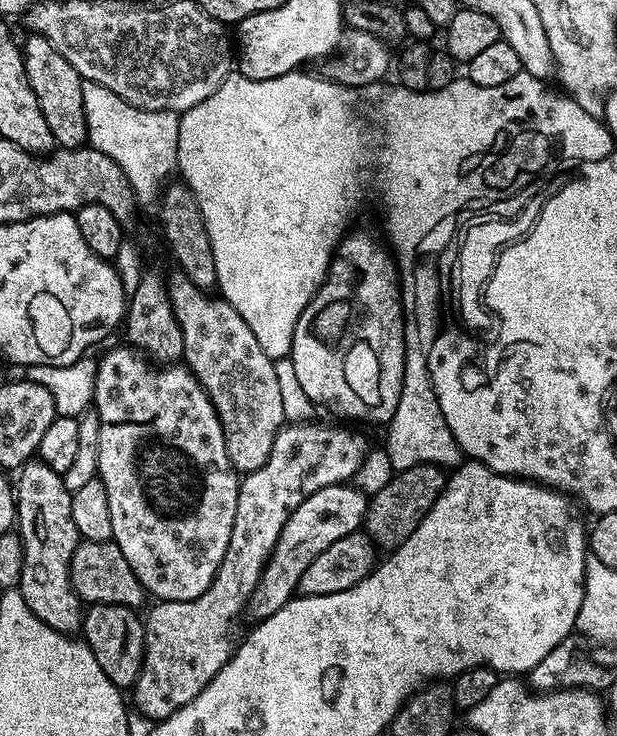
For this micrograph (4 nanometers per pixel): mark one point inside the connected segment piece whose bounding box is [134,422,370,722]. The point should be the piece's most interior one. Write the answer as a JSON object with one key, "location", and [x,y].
{"location":[186,642]}

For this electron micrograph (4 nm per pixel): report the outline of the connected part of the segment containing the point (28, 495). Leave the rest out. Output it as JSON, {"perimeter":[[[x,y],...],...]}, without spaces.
{"perimeter":[[[47,466],[32,467],[21,467],[20,477],[14,480],[16,524],[22,545],[18,590],[26,606],[46,626],[76,634],[82,628],[82,601],[72,585],[72,559],[82,537],[78,526],[74,526],[72,493],[64,485],[61,473]]]}

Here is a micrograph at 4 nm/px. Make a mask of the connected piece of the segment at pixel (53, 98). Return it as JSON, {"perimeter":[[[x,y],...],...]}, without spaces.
{"perimeter":[[[35,34],[29,37],[22,44],[26,78],[30,82],[30,90],[34,90],[34,98],[38,98],[38,106],[42,106],[42,118],[46,118],[46,126],[50,126],[50,134],[54,134],[61,149],[83,148],[88,144],[86,110],[82,102],[84,81],[78,70],[74,70],[74,66],[70,66],[54,46],[50,46],[46,37]]]}

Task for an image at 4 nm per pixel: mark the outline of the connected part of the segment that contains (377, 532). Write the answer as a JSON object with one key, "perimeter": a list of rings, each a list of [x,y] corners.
{"perimeter":[[[413,464],[411,468],[397,471],[382,490],[371,493],[366,517],[366,532],[381,549],[395,550],[414,534],[432,503],[439,498],[446,483],[446,472],[435,464]]]}

